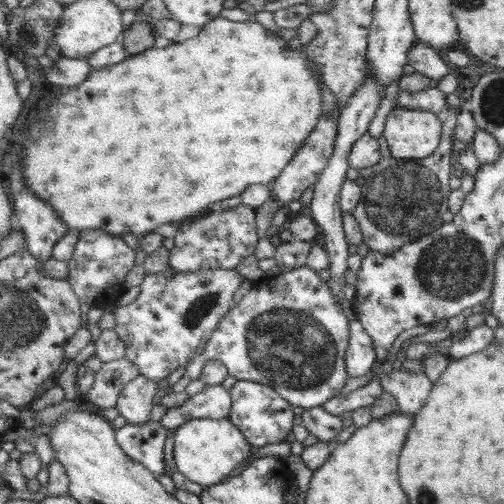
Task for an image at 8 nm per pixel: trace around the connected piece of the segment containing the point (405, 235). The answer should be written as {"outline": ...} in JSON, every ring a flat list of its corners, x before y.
{"outline":[[448,107,448,117,443,123,441,141,434,152,422,158,399,159,391,156,390,149,382,150,381,160,372,170,362,170,362,200,352,214,362,231,363,242,369,250,390,254,399,246,416,242,434,232,443,223,442,214,448,212,450,164,452,158,453,130,460,110]]}

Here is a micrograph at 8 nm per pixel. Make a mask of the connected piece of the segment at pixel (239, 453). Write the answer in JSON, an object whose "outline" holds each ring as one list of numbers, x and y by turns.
{"outline":[[194,419,178,429,174,438,176,470,202,487,220,483,224,476,228,476,240,462,250,456,251,444,240,428,228,419]]}

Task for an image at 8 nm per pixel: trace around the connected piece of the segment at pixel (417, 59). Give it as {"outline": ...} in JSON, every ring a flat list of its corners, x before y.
{"outline":[[420,41,414,42,414,46,408,52,408,57,408,64,416,72,434,81,439,81,452,70,442,60,441,51,429,48]]}

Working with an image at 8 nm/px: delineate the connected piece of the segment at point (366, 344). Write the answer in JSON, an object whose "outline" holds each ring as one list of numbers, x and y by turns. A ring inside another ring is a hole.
{"outline":[[349,322,349,341,345,352,345,365,348,376,364,376,372,370,377,360,373,340,364,330,361,322]]}

